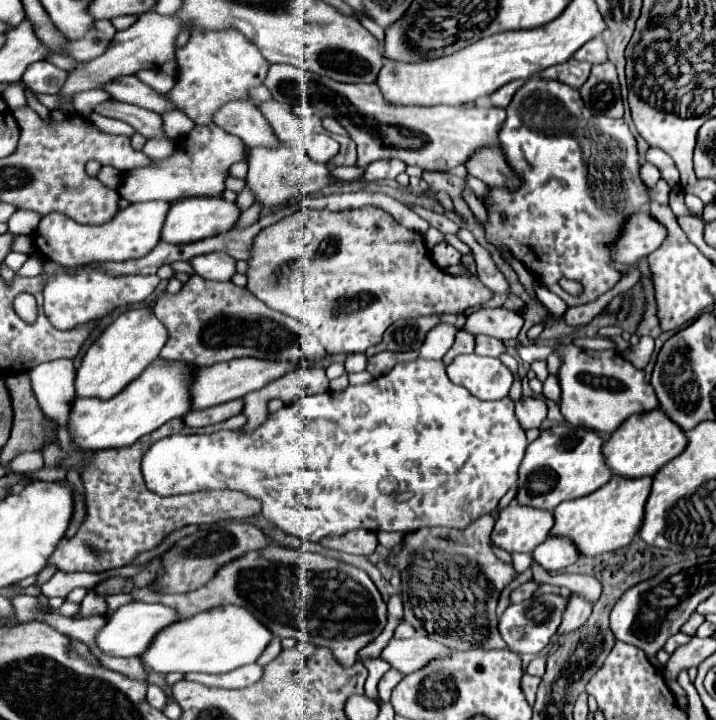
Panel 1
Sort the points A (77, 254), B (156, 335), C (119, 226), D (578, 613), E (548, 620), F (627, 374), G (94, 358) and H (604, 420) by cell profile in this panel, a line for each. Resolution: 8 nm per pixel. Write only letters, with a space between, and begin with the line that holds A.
A C
B G
D
E
F H

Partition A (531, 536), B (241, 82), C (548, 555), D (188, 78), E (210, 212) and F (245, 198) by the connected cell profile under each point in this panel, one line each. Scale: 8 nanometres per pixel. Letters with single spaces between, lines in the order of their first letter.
A
B D
C
E
F

